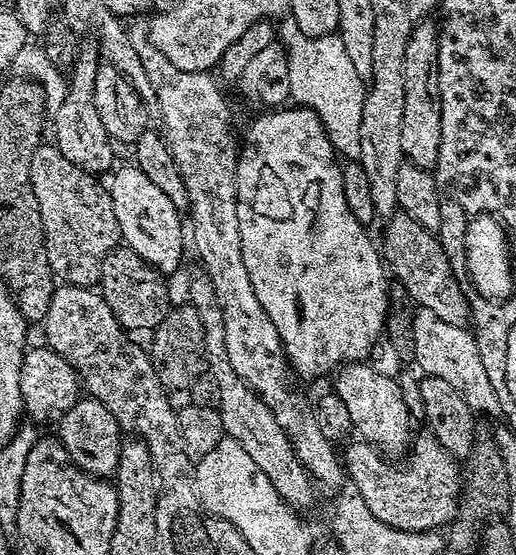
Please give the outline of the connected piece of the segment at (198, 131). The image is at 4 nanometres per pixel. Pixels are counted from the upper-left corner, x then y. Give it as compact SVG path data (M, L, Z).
M154 55L145 60L145 69L150 73L151 86L155 90L156 107L161 107L161 116L165 119L164 131L167 133L169 149L183 174L183 182L189 195L188 211L193 212L193 244L197 247L197 256L201 259L204 275L215 286L215 294L219 306L223 310L223 328L227 342L227 358L231 358L231 366L243 378L253 392L257 392L263 402L275 414L275 422L283 426L287 438L297 451L302 466L314 481L326 484L335 490L342 487L343 464L339 459L334 445L319 430L317 413L311 400L301 392L293 392L295 373L285 354L285 347L279 338L279 330L275 330L275 322L259 306L259 298L255 298L255 286L251 286L251 274L247 274L247 266L243 266L243 238L239 230L239 206L237 205L237 161L239 159L239 132L233 129L233 112L221 93L222 85L212 80L209 72L184 72L179 70L167 58Z

